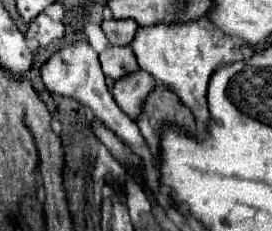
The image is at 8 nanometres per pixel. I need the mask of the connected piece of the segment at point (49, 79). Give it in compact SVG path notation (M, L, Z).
M84 39L80 41L72 41L68 45L64 45L62 49L58 49L56 53L52 53L52 57L40 67L40 77L42 77L42 83L44 87L50 91L50 93L58 93L62 97L70 97L70 99L76 99L80 105L92 109L92 113L108 127L112 129L126 145L132 145L134 149L142 147L144 145L144 137L140 135L136 123L124 115L120 111L120 107L116 105L112 93L108 91L106 87L106 81L104 81L104 73L100 69L100 61L98 61L98 53L92 49L92 45Z

